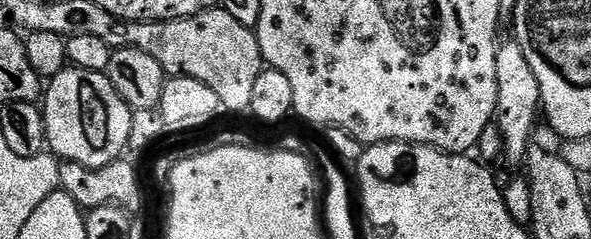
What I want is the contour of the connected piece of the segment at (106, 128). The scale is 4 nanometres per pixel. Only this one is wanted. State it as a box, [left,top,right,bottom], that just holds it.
[44,68,132,168]

